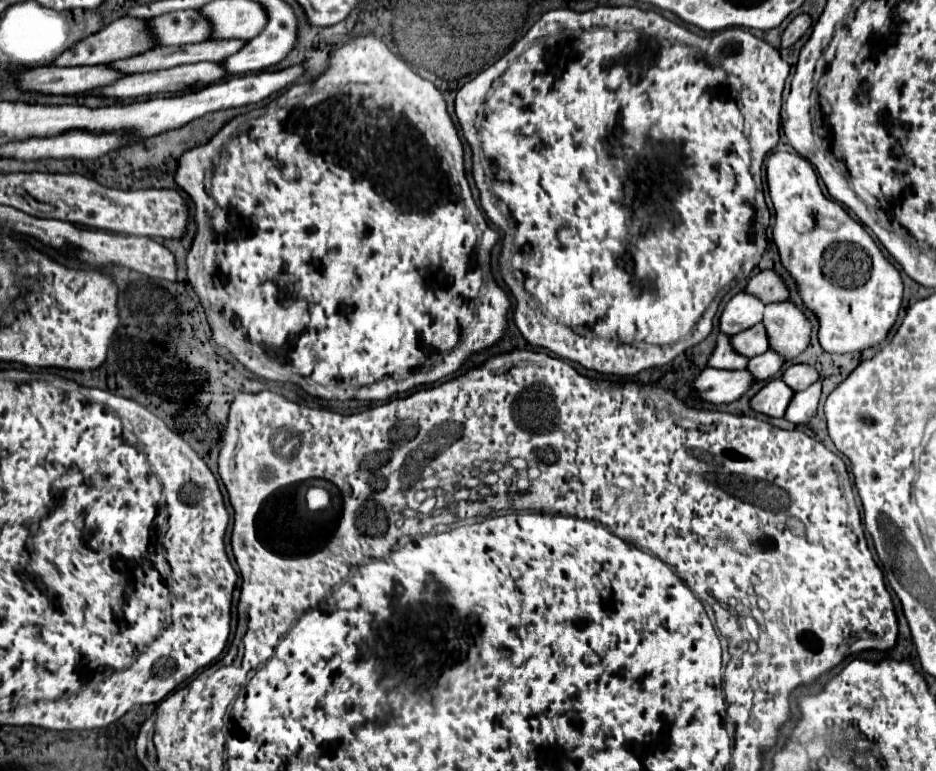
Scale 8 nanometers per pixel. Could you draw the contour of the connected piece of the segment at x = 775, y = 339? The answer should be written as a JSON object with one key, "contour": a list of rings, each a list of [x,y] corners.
{"contour":[[[778,302],[778,304],[768,304],[764,310],[764,320],[762,320],[768,330],[770,338],[770,350],[776,348],[784,356],[784,360],[796,358],[800,352],[810,342],[810,332],[812,324],[804,316],[804,312],[794,306],[792,302]]]}

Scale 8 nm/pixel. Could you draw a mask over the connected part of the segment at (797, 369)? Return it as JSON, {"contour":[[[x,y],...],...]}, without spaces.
{"contour":[[[794,364],[794,366],[788,366],[786,372],[782,374],[782,380],[794,390],[806,390],[810,384],[814,384],[818,380],[818,372],[814,366],[808,366],[808,364]]]}

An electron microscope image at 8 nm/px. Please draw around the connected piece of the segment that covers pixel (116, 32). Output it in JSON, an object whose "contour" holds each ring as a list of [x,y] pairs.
{"contour":[[[118,18],[114,22],[110,22],[106,28],[102,28],[96,34],[90,34],[88,38],[76,42],[74,46],[70,46],[68,50],[64,50],[52,66],[94,66],[94,64],[108,64],[114,60],[122,60],[122,58],[130,58],[136,56],[140,52],[146,52],[150,48],[154,48],[152,36],[144,26],[146,20],[138,20],[138,18]]]}

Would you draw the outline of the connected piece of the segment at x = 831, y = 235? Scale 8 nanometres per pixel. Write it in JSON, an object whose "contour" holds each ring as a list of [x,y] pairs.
{"contour":[[[776,152],[770,156],[766,164],[766,180],[770,198],[776,210],[776,222],[772,228],[774,242],[780,252],[780,262],[794,278],[798,286],[798,294],[808,310],[812,310],[820,322],[818,342],[826,352],[862,352],[874,348],[882,340],[886,340],[894,320],[898,318],[898,310],[902,304],[902,278],[900,272],[884,258],[880,248],[874,244],[870,234],[858,224],[854,218],[846,214],[846,210],[828,200],[820,186],[814,168],[798,154]]]}

